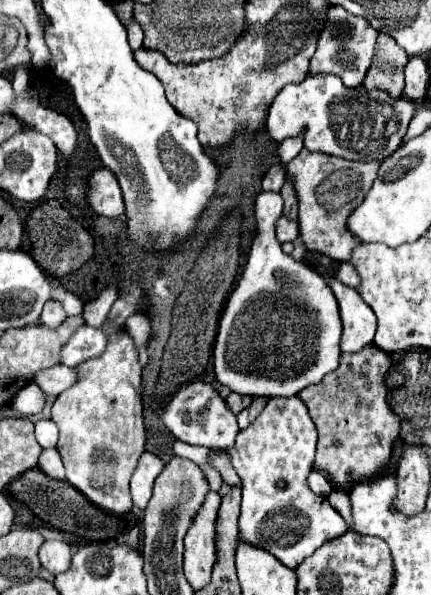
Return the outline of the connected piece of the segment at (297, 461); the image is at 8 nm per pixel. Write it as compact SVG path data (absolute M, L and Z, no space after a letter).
M298 396L272 398L260 416L238 434L228 454L242 480L238 542L258 546L296 570L318 546L348 530L327 498L316 496L308 486L316 454L316 428Z

